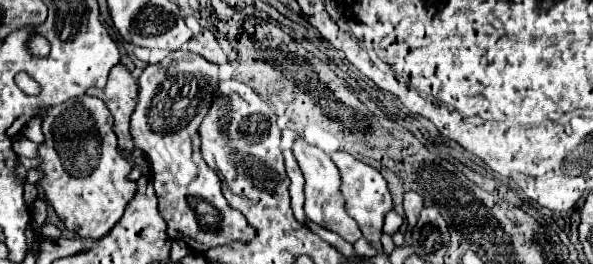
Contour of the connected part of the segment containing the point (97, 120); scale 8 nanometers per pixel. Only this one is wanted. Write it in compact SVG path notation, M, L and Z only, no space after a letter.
M81 94L41 114L45 144L39 146L45 178L41 186L63 224L83 236L99 240L123 216L125 206L135 196L135 182L127 180L131 166L117 152L113 116L103 100Z

